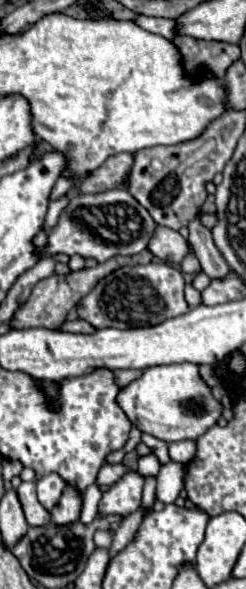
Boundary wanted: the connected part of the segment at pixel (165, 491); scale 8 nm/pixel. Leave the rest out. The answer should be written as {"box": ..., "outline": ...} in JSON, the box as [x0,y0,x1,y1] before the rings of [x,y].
{"box":[156,464,184,504],"outline":[[[162,464],[158,472],[158,488],[156,498],[168,504],[174,504],[182,490],[182,478],[184,478],[184,466],[182,464]]]}

